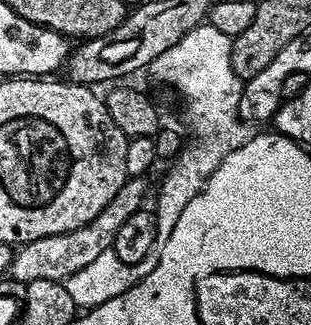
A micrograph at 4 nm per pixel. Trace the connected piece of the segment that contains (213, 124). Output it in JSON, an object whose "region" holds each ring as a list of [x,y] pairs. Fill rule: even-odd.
{"region":[[[205,21],[199,27],[190,29],[178,45],[166,49],[146,69],[147,74],[152,74],[160,83],[169,83],[178,94],[184,98],[184,115],[188,118],[190,126],[196,130],[196,140],[183,148],[172,163],[160,185],[160,192],[156,195],[156,236],[154,245],[150,245],[150,253],[142,257],[137,263],[123,263],[111,250],[101,253],[90,265],[78,269],[69,279],[64,280],[66,293],[74,300],[77,309],[97,307],[110,297],[118,297],[118,293],[126,293],[154,265],[158,265],[158,257],[162,257],[162,249],[166,241],[170,241],[170,233],[174,233],[174,225],[178,217],[184,215],[186,205],[198,197],[198,193],[206,185],[206,181],[219,167],[223,167],[225,159],[232,154],[233,147],[238,141],[245,138],[245,128],[238,113],[238,101],[242,97],[244,80],[237,77],[230,65],[233,36],[221,33],[214,29],[212,24]]]}

